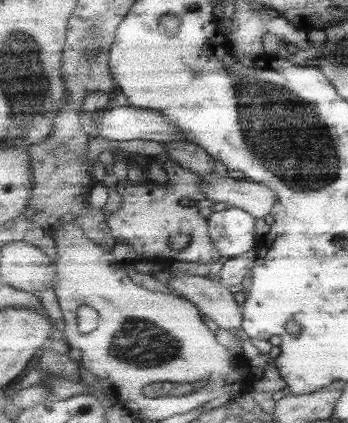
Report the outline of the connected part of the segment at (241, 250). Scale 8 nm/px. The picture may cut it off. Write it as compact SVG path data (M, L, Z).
M225 208L209 216L211 238L227 260L251 252L259 238L255 236L255 218L241 208Z

